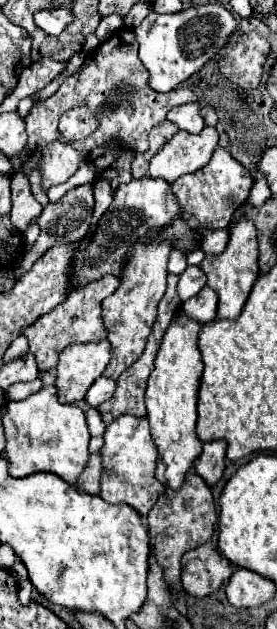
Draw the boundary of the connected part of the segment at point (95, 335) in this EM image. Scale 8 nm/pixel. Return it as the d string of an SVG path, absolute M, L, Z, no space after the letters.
M106 275L102 281L94 281L88 287L74 291L64 303L60 303L50 315L40 317L34 325L30 325L24 335L30 341L30 351L36 355L40 371L48 371L56 367L58 355L64 347L72 343L94 343L106 339L106 329L102 327L102 315L100 315L100 303L104 297L108 297L112 291L118 289L120 279Z

